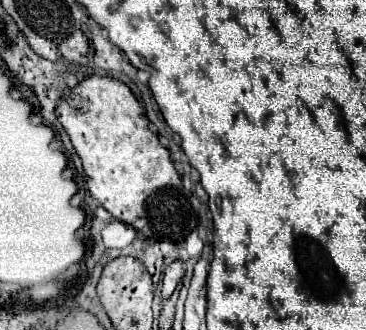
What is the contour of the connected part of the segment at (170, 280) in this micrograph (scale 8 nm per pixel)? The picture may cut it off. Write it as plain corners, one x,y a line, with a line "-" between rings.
172,261
166,271
164,271
164,279
162,279
162,301
166,301
166,297
172,295
172,291
176,289
176,285
180,283
180,279
184,277
184,261

